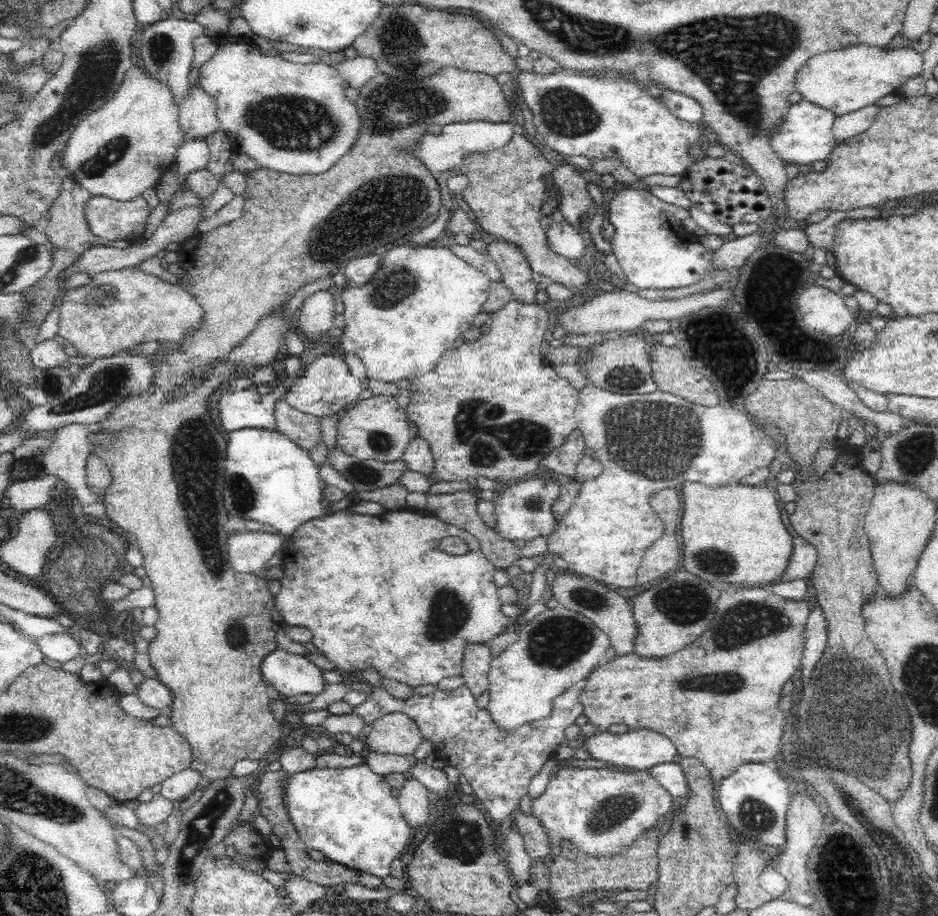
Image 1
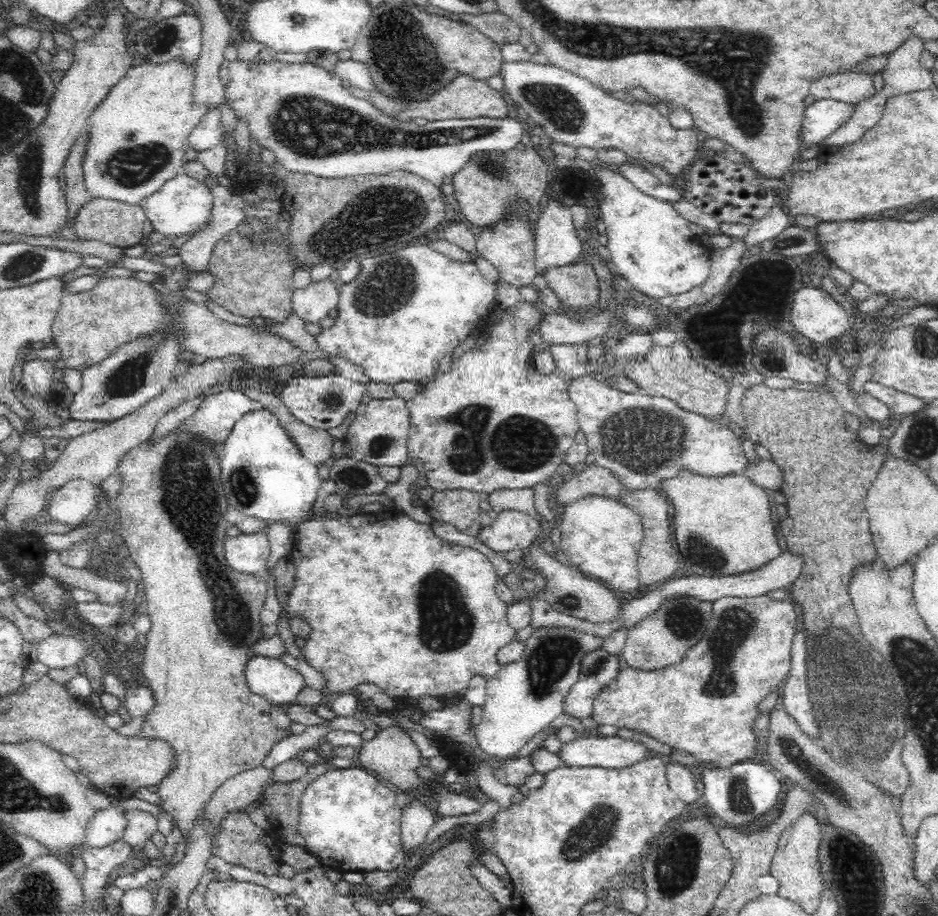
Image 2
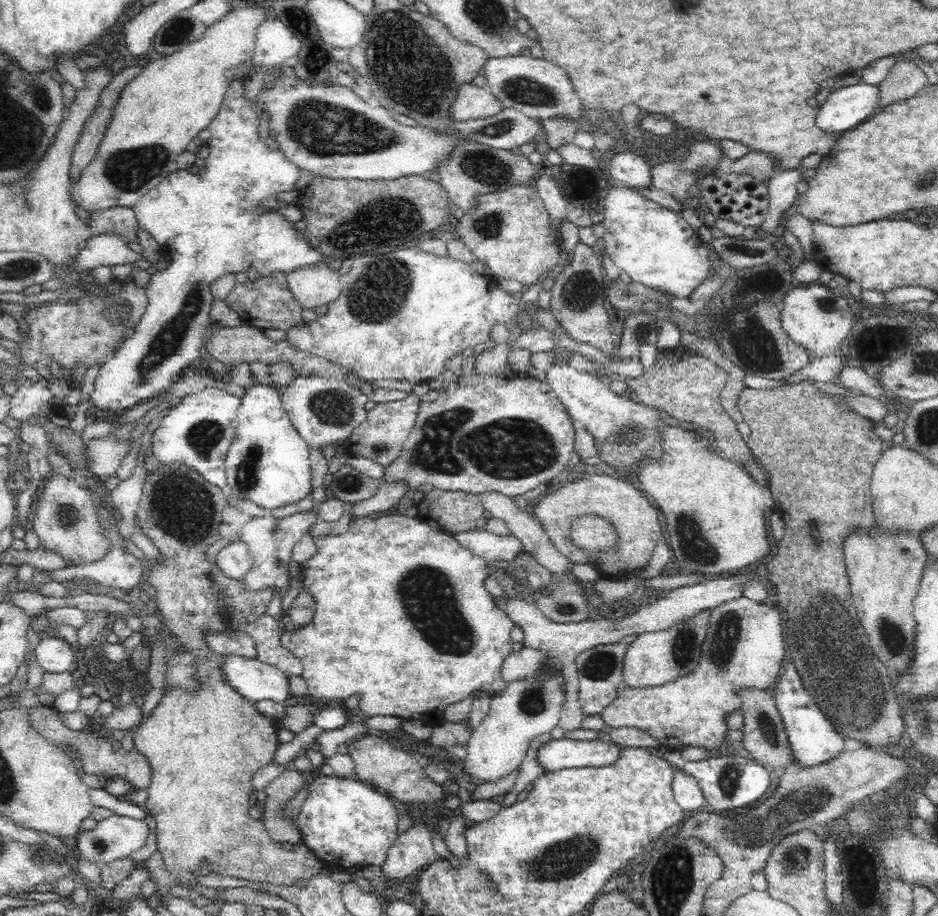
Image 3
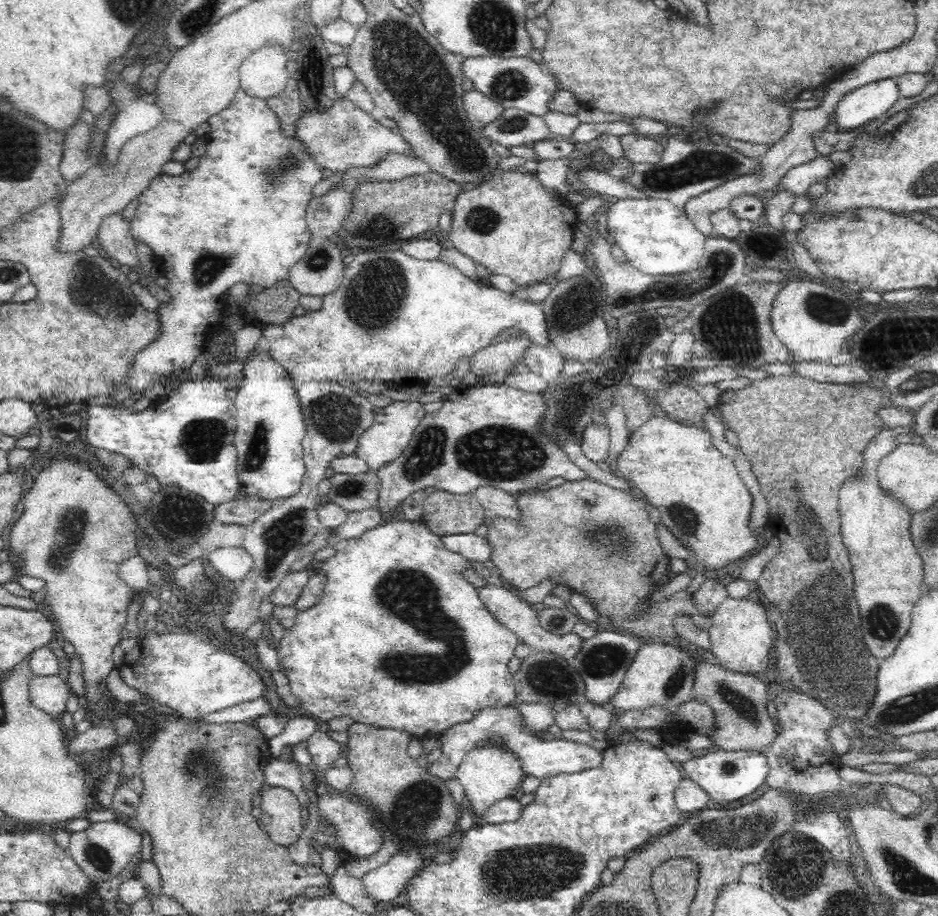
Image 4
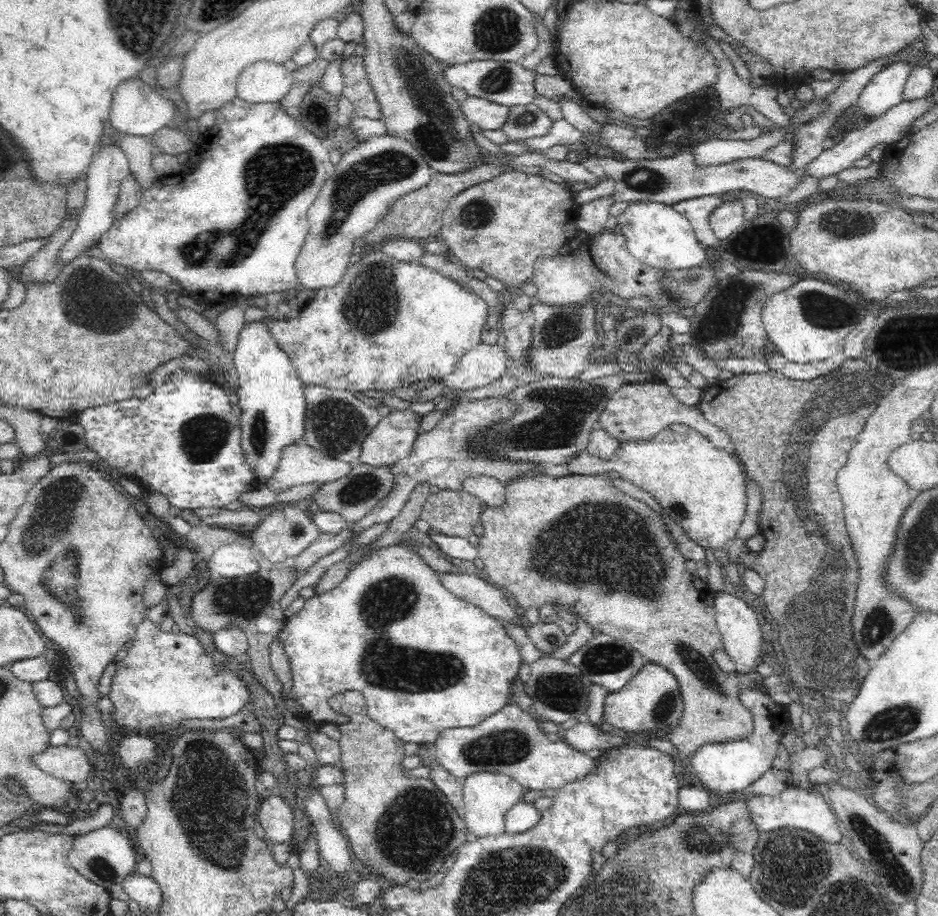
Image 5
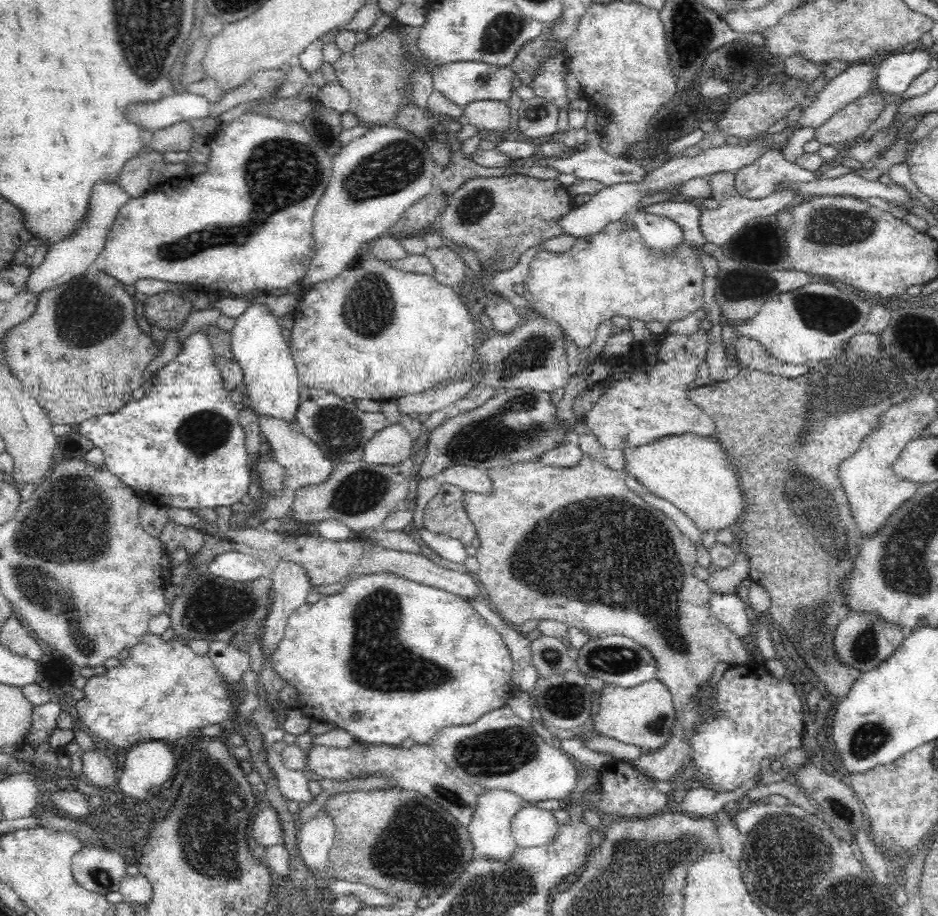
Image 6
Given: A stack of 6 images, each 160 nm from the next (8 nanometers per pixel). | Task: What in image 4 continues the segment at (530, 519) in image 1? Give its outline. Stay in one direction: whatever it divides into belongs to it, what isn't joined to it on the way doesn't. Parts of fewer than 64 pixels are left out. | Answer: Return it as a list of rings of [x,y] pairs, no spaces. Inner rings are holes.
[[[474,533],[444,535],[442,541],[448,550],[476,562],[486,562],[494,554],[493,546],[488,543],[486,537],[481,538]]]

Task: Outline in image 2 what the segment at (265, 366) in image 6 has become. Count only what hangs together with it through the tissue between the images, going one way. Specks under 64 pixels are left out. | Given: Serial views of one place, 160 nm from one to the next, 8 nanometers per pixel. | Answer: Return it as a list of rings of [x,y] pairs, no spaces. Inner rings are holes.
[[[264,409],[246,414],[235,422],[234,428],[223,442],[221,454],[221,484],[228,496],[228,504],[246,516],[254,516],[261,520],[262,524],[286,524],[290,534],[294,534],[294,528],[314,516],[314,502],[318,496],[318,489],[323,482],[320,481],[318,466],[306,460],[298,447],[283,432],[282,427],[274,418],[274,415]]]

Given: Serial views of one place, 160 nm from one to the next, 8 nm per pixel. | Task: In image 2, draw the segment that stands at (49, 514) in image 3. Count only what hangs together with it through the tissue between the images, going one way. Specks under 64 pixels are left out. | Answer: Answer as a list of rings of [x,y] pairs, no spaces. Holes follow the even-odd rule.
[[[84,478],[71,479],[64,486],[58,487],[50,496],[47,505],[50,518],[71,528],[82,526],[95,512],[94,490],[95,485]]]

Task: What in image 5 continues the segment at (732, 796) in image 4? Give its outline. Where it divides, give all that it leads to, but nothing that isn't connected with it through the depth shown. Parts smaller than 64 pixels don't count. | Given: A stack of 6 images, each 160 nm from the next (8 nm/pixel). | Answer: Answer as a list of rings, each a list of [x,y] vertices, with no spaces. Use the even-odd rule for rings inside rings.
[[[762,689],[743,691],[741,700],[752,712],[755,723],[753,736],[727,744],[702,746],[690,760],[691,772],[700,778],[702,787],[706,788],[716,801],[726,800],[728,794],[742,792],[758,778],[762,778],[762,774],[772,768],[780,740],[790,728],[787,708],[776,704]]]

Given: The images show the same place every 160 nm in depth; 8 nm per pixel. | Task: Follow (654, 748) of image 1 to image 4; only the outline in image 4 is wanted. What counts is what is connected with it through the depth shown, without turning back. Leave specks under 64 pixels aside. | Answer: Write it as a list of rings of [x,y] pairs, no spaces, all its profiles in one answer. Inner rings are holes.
[[[486,706],[474,714],[470,722],[454,724],[439,736],[442,744],[442,756],[427,768],[430,774],[444,782],[449,782],[455,777],[461,761],[470,753],[474,746],[478,746],[483,738],[502,739],[510,750],[522,760],[521,767],[526,775],[532,775],[541,780],[560,773],[572,774],[581,770],[593,769],[602,766],[604,761],[603,747],[590,746],[580,742],[570,742],[561,737],[550,742],[541,735],[526,734],[519,729],[522,722],[518,711],[513,706],[494,707]]]

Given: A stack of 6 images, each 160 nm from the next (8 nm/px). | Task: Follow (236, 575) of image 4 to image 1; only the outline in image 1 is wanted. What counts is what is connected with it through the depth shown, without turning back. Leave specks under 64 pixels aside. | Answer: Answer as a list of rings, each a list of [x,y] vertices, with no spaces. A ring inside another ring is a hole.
[[[231,532],[227,538],[230,564],[236,572],[259,574],[274,555],[282,553],[287,539],[280,532]]]

